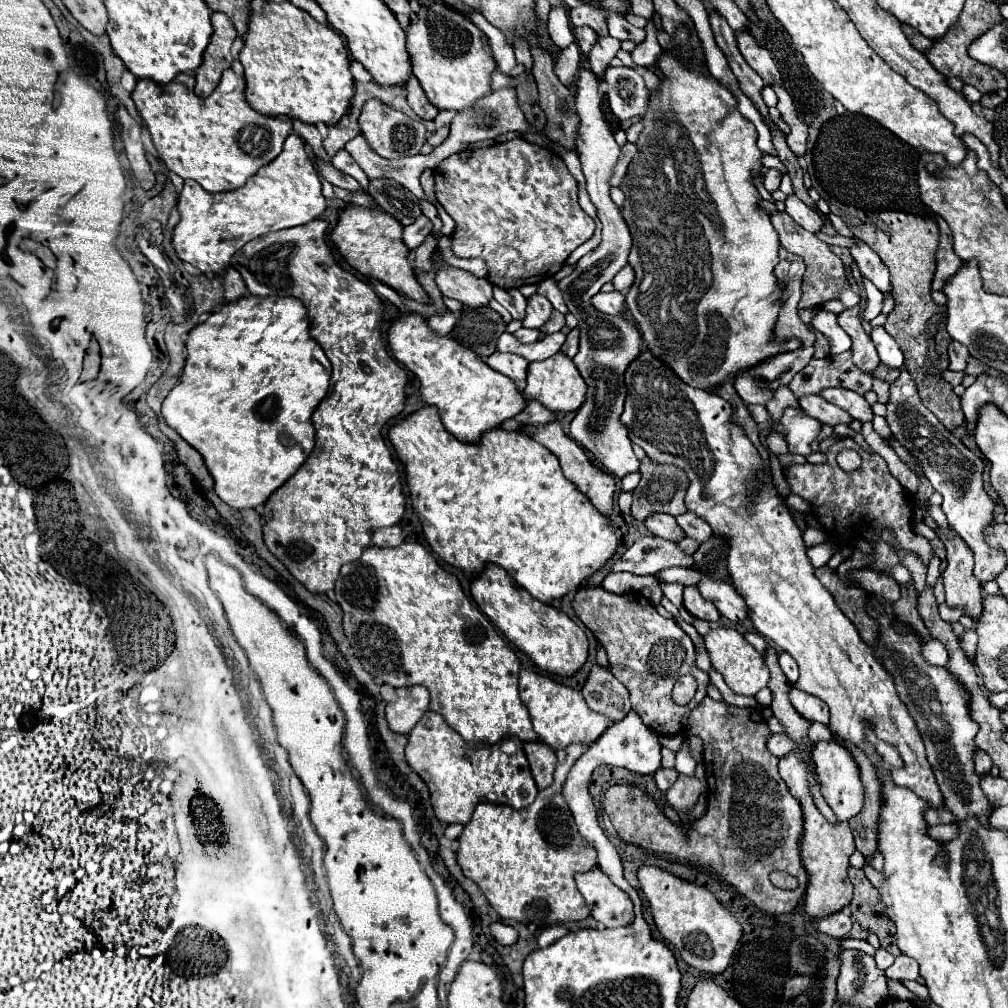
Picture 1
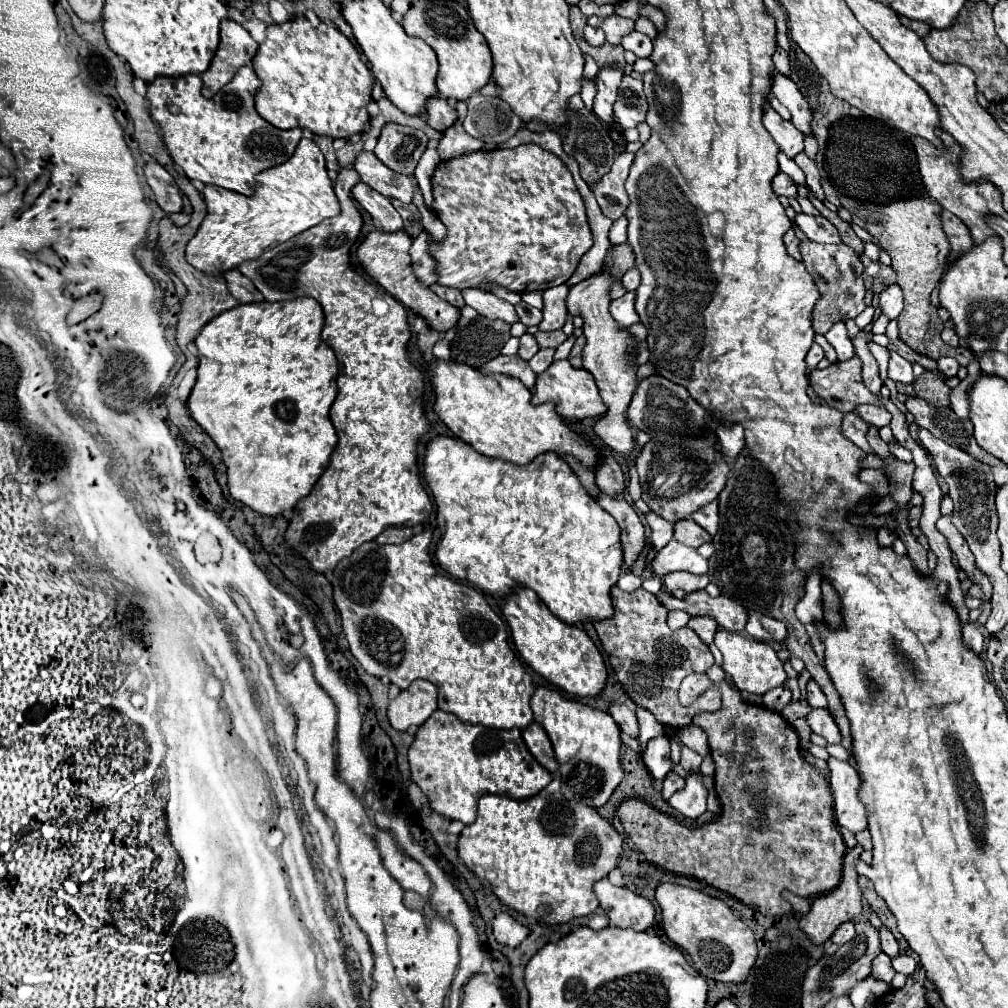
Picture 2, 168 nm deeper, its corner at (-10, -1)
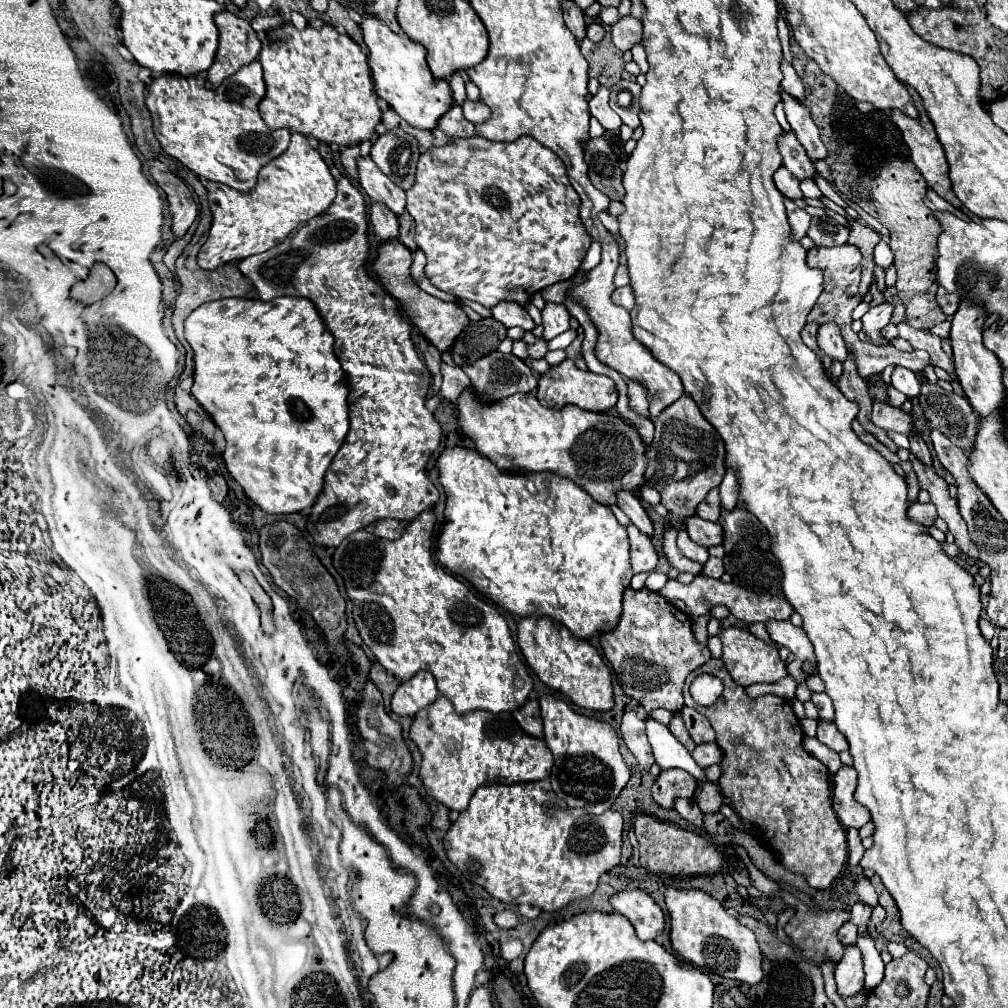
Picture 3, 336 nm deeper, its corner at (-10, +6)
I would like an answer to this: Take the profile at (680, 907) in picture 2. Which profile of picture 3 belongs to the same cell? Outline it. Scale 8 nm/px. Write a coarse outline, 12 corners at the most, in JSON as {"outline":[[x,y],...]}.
{"outline":[[665,890],[671,946],[709,974],[757,984],[755,934],[703,890]]}

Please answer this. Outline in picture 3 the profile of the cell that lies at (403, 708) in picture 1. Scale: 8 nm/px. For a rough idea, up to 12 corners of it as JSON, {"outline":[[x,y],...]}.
{"outline":[[435,676],[401,682],[391,710],[415,716],[439,696]]}

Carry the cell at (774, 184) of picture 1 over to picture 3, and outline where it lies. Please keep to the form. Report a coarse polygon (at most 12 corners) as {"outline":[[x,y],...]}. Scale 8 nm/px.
{"outline":[[783,166],[775,172],[775,184],[791,200],[803,198],[799,180]]}

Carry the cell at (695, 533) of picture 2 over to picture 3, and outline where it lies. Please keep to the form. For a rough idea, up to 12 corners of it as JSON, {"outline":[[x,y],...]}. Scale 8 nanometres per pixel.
{"outline":[[699,516],[683,522],[689,538],[709,548],[723,542],[723,530]]}

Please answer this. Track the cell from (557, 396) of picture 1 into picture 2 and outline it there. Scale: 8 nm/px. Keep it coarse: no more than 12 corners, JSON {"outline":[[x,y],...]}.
{"outline":[[553,361],[537,375],[533,403],[567,419],[601,417],[595,379]]}

